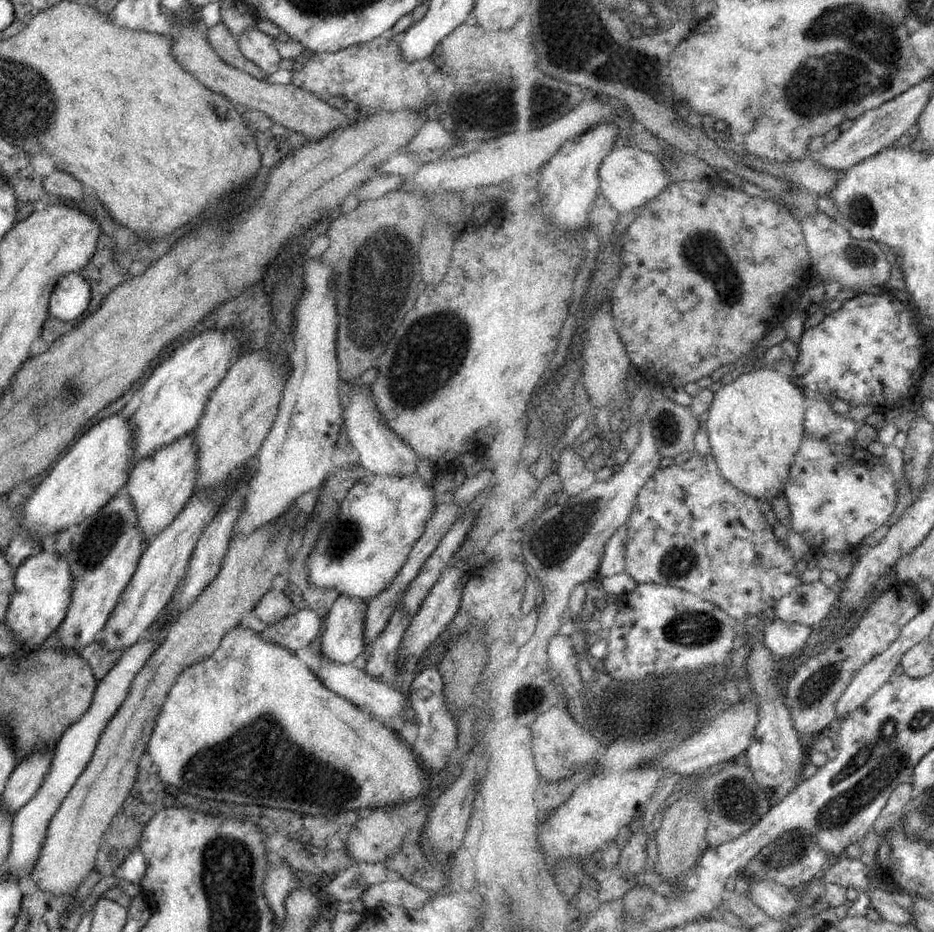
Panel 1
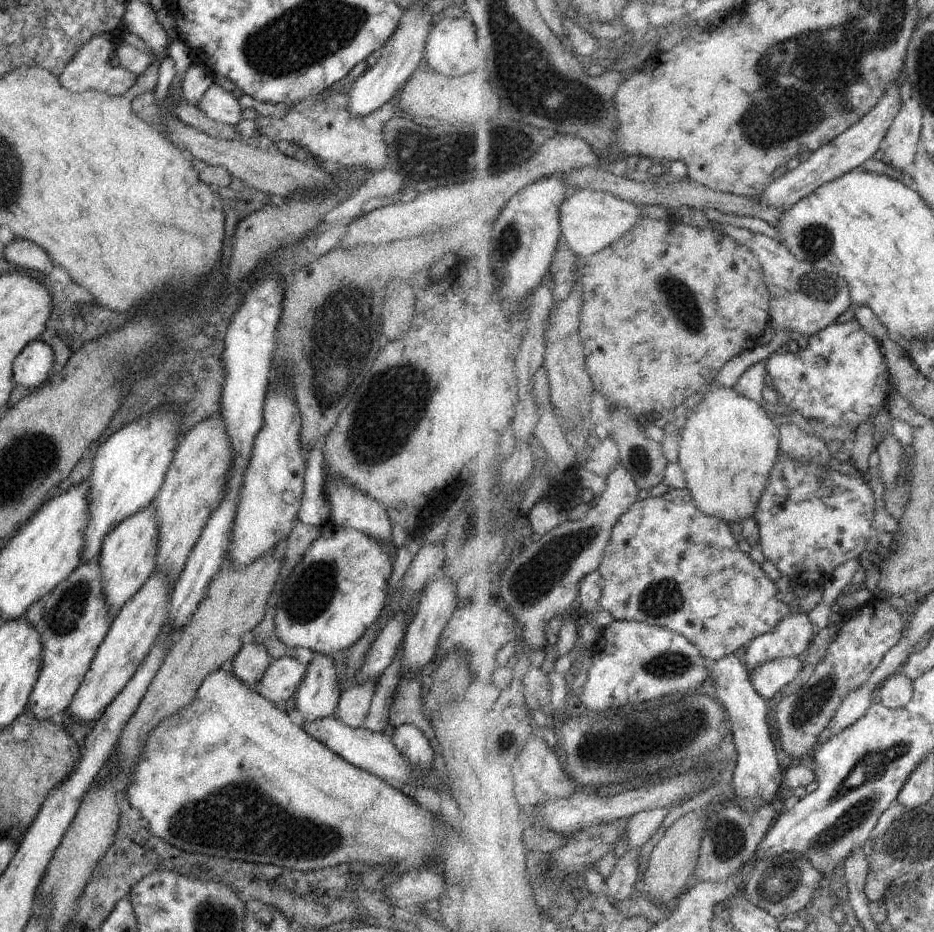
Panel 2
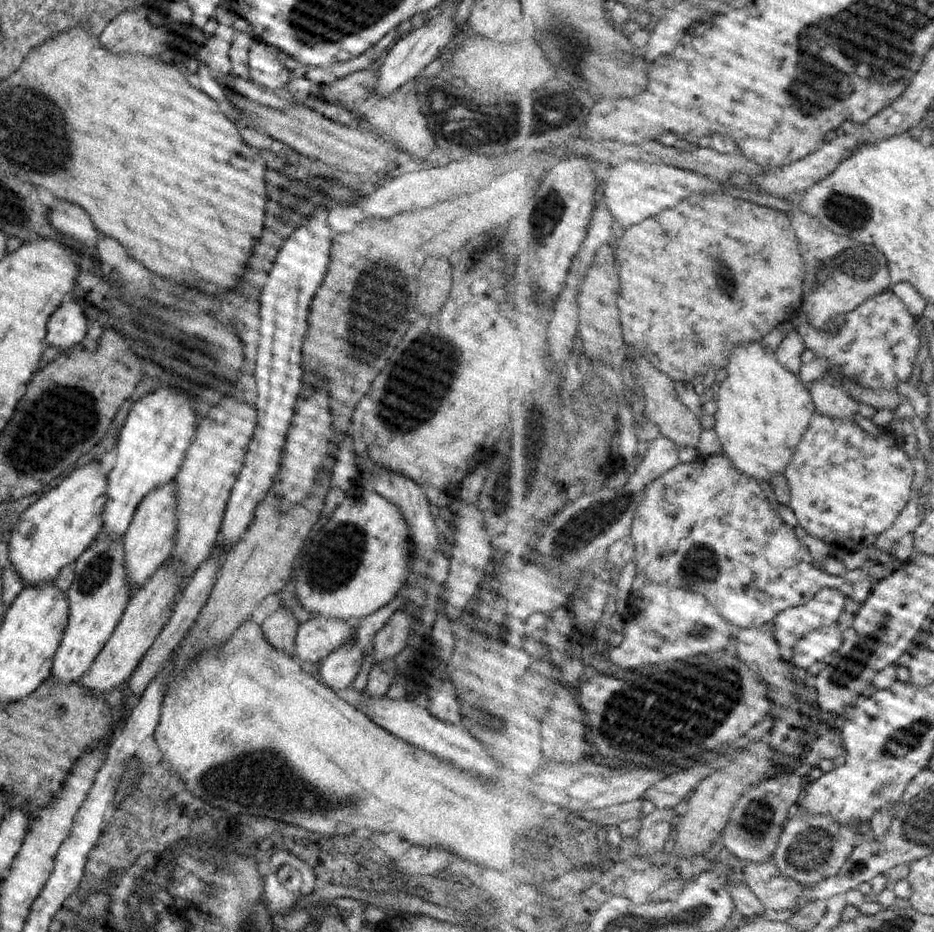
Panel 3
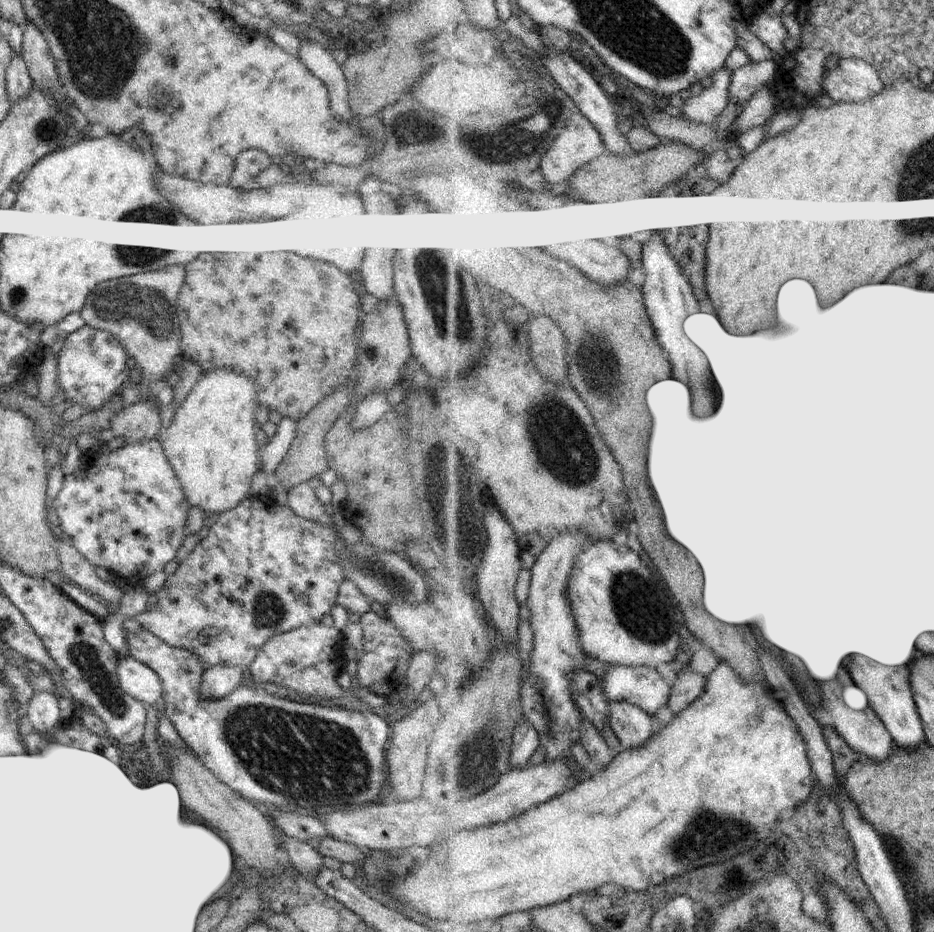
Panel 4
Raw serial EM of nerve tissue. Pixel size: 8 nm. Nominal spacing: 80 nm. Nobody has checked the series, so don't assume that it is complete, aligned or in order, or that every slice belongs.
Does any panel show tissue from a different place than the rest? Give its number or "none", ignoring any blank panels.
none

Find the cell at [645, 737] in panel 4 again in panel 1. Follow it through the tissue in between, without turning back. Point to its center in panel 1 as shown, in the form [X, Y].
[342, 637]

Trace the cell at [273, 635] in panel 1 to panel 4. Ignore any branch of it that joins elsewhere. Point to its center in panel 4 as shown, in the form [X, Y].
[642, 686]

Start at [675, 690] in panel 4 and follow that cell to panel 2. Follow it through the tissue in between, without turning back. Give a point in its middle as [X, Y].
[251, 661]

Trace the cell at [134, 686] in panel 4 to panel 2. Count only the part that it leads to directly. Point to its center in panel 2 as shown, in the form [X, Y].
[773, 676]

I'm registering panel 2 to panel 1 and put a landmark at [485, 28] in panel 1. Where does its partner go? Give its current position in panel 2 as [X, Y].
[441, 72]

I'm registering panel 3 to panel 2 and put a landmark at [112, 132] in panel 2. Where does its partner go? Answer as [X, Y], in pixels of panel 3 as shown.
[156, 89]

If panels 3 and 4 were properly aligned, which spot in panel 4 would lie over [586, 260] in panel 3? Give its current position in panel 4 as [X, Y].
[387, 309]

